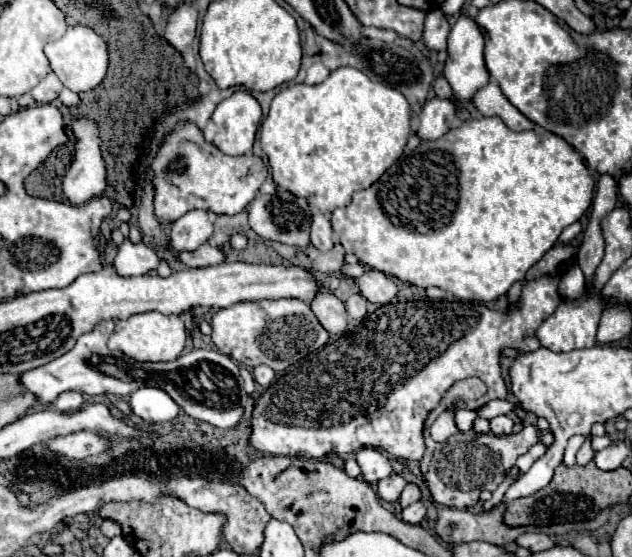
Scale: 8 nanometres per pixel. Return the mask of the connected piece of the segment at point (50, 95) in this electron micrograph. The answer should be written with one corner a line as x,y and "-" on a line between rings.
50,72
36,88
30,90
30,94
34,96
36,102
48,104
48,102
56,102
62,88
64,88
64,84
58,80
58,76
54,72

